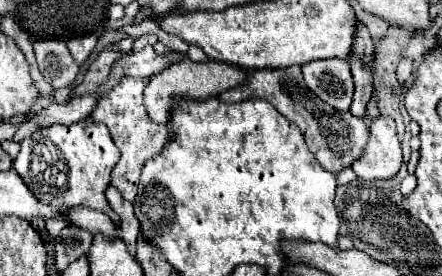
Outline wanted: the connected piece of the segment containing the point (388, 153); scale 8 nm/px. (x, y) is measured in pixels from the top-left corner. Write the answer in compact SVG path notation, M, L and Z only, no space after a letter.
M377 117L369 125L369 141L359 157L351 165L361 179L391 179L401 167L401 145L391 117Z

